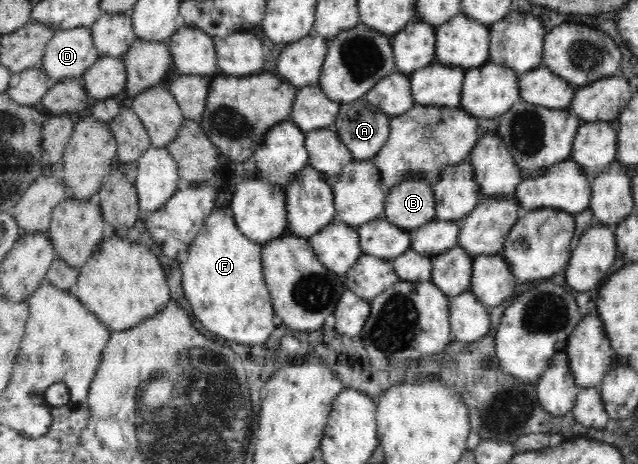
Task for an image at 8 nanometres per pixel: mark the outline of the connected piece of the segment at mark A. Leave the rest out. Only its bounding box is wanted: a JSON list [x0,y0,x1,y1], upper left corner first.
[334,97,391,159]

